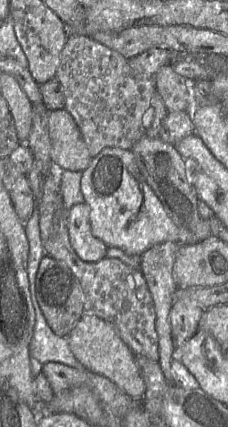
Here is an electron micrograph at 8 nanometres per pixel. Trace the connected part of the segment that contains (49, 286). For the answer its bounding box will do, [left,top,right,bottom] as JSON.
[35,255,86,337]

